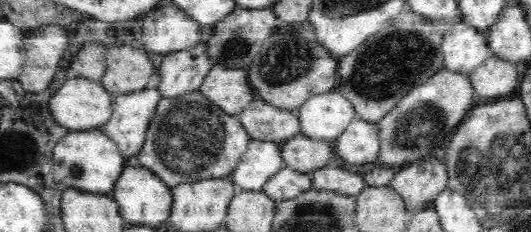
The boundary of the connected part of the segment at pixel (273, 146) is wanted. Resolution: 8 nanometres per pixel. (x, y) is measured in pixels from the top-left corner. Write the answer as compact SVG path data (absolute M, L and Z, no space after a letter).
M252 140L228 178L238 190L261 192L265 183L284 166L280 144Z

